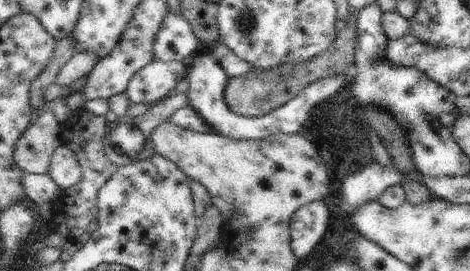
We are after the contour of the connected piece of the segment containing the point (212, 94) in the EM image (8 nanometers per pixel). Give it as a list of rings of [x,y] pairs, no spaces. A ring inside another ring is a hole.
[[[209,50],[199,51],[190,60],[190,65],[188,69],[188,75],[190,81],[189,89],[186,91],[188,95],[188,104],[194,108],[194,110],[204,119],[204,122],[208,125],[208,129],[211,134],[222,135],[228,138],[233,138],[236,140],[264,140],[270,138],[276,133],[295,135],[299,134],[302,130],[303,124],[307,121],[307,117],[313,115],[313,110],[319,103],[327,101],[329,97],[333,97],[339,89],[343,88],[343,81],[345,81],[345,75],[347,71],[343,74],[337,73],[335,76],[329,76],[328,78],[321,78],[319,81],[312,83],[309,87],[306,87],[300,94],[297,94],[291,101],[288,101],[285,105],[278,107],[276,110],[273,110],[271,113],[268,113],[264,116],[259,116],[258,118],[250,118],[247,116],[238,116],[230,107],[227,105],[224,91],[227,85],[227,82],[230,80],[230,77],[225,74],[221,65],[211,56]]]

